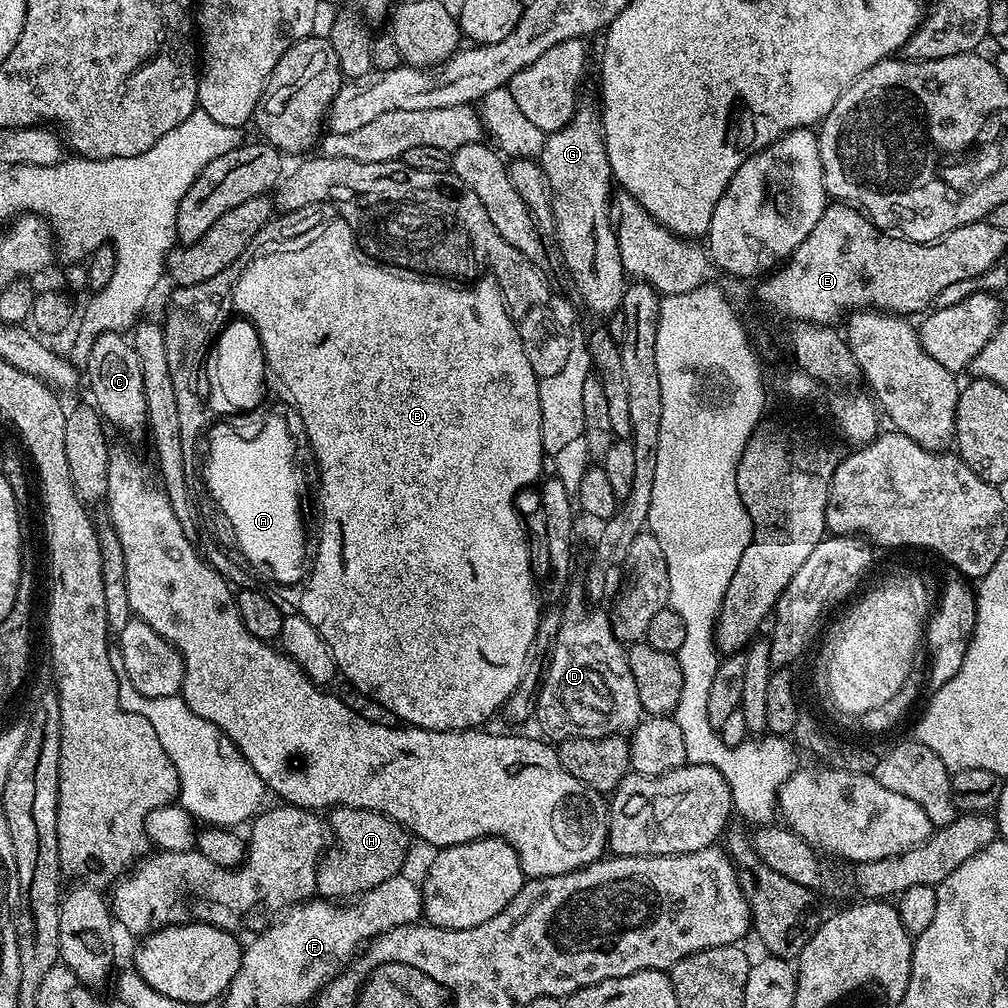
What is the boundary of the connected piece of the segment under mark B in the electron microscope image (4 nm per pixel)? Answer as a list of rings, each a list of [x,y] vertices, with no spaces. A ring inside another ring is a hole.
[[[344,220],[341,224],[332,224],[332,228],[328,228],[328,232],[324,232],[324,236],[316,240],[316,244],[308,244],[304,252],[284,252],[284,256],[268,256],[268,260],[260,260],[260,264],[256,264],[252,259],[247,263],[252,268],[252,272],[248,272],[248,276],[238,278],[240,288],[232,288],[231,307],[236,307],[240,311],[237,313],[256,327],[258,338],[264,339],[264,348],[268,348],[264,359],[267,371],[278,374],[278,378],[282,378],[282,386],[292,388],[292,396],[300,400],[300,412],[304,412],[304,420],[308,420],[308,432],[312,432],[312,444],[316,444],[316,452],[320,452],[320,464],[324,464],[324,544],[320,544],[320,564],[316,564],[316,576],[312,576],[312,588],[308,588],[308,596],[300,596],[304,600],[304,608],[299,615],[304,616],[306,622],[314,626],[314,630],[318,630],[318,634],[324,639],[334,658],[339,675],[345,676],[352,683],[349,685],[355,691],[361,692],[363,696],[369,696],[371,700],[390,710],[390,714],[394,714],[397,721],[413,728],[425,728],[431,732],[463,732],[465,728],[480,728],[487,725],[484,723],[495,712],[497,714],[503,709],[523,677],[542,613],[542,605],[540,606],[542,596],[538,591],[537,577],[534,575],[534,556],[532,560],[531,554],[528,553],[528,536],[524,533],[524,524],[516,513],[515,504],[520,488],[526,487],[531,480],[541,479],[540,467],[546,461],[542,444],[539,379],[534,374],[534,370],[530,370],[530,358],[526,358],[526,350],[522,350],[520,330],[512,313],[508,311],[504,295],[500,293],[499,286],[491,278],[480,278],[467,286],[461,286],[444,278],[433,278],[428,274],[411,272],[405,268],[394,268],[380,263],[379,260],[373,260],[356,243],[355,232]]]

